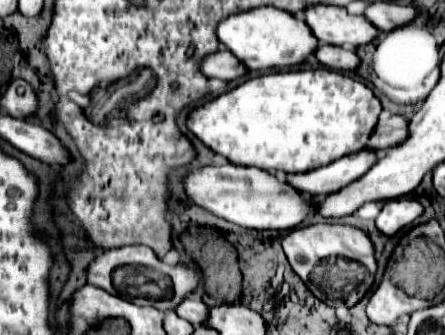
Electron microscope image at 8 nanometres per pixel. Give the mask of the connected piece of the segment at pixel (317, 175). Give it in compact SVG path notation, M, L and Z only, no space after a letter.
M360 150L350 156L342 156L326 166L320 166L302 174L282 174L282 180L298 192L306 192L310 196L326 196L342 186L354 182L354 178L366 174L370 166L376 162L376 154L372 150Z

